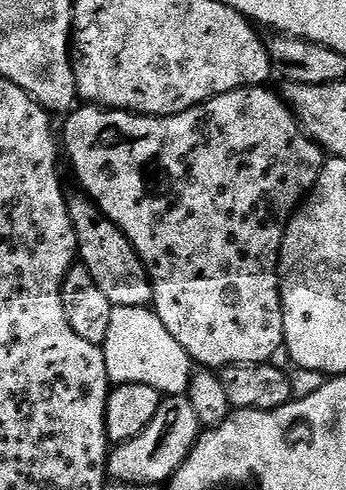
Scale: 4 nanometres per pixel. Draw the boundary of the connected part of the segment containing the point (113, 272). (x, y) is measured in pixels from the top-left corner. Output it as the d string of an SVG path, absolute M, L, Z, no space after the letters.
M76 191L68 197L68 214L76 232L76 252L79 264L90 270L98 287L110 299L113 307L148 307L152 305L152 280L146 267L134 251L130 239L109 219L91 197Z

